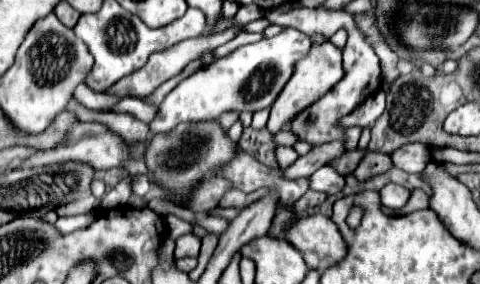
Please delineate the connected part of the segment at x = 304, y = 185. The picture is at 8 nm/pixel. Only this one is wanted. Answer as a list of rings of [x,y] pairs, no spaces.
[[[240,150],[240,154],[232,162],[228,162],[228,166],[222,168],[222,176],[234,184],[234,189],[242,190],[246,194],[262,186],[276,190],[282,202],[294,202],[310,188],[308,178],[296,178],[296,182],[288,182],[280,168],[272,170],[260,164],[244,150]]]

